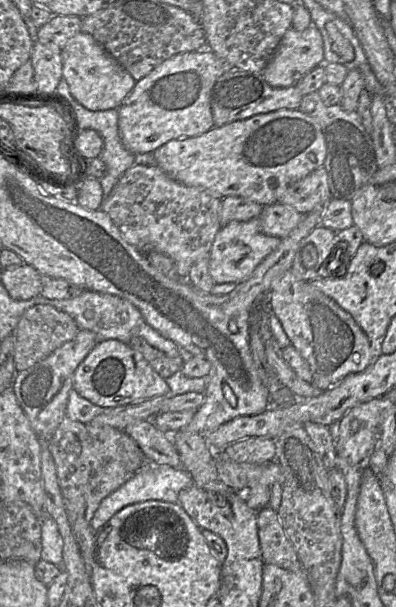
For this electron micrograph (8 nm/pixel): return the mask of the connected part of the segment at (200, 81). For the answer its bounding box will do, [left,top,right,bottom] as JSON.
[118,50,234,154]

